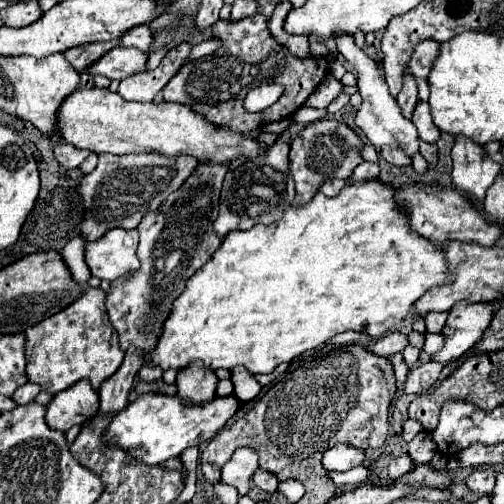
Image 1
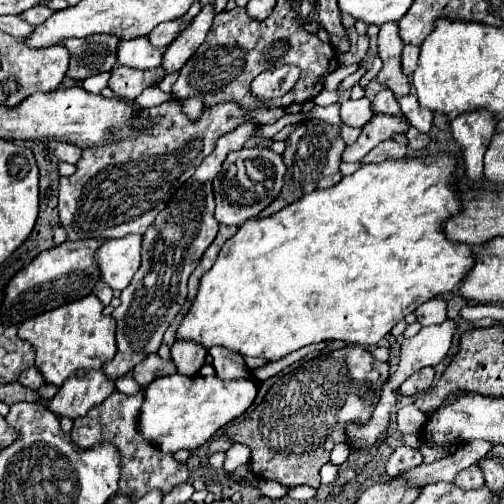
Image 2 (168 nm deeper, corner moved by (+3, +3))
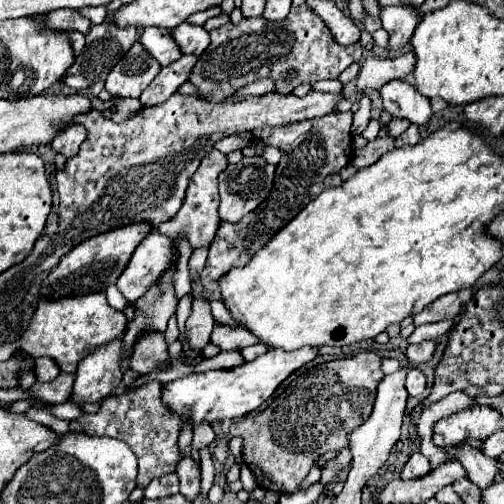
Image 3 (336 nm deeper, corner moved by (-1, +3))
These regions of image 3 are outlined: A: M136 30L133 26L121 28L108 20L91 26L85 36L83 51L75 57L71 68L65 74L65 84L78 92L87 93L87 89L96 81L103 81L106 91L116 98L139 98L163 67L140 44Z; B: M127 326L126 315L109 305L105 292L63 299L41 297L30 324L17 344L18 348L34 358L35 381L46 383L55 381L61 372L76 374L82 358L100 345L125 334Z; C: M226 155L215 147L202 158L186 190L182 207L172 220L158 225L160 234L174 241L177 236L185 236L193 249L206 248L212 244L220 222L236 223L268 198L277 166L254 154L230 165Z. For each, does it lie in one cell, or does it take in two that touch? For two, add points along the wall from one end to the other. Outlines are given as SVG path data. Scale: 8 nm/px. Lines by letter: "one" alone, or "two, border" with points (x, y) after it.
A: two, border (138, 40), (129, 47), (121, 59), (109, 71), (105, 82)
B: two, border (34, 359), (40, 356), (49, 356), (59, 367), (60, 372)
C: two, border (228, 163), (218, 175), (219, 202), (217, 213), (221, 221)

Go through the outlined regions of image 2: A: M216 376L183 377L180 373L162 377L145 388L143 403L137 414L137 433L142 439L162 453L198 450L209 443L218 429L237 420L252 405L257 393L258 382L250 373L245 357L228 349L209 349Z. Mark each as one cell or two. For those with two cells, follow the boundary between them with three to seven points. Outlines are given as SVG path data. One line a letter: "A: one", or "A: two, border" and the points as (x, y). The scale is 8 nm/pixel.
A: two, border (216, 376), (224, 379), (253, 379)

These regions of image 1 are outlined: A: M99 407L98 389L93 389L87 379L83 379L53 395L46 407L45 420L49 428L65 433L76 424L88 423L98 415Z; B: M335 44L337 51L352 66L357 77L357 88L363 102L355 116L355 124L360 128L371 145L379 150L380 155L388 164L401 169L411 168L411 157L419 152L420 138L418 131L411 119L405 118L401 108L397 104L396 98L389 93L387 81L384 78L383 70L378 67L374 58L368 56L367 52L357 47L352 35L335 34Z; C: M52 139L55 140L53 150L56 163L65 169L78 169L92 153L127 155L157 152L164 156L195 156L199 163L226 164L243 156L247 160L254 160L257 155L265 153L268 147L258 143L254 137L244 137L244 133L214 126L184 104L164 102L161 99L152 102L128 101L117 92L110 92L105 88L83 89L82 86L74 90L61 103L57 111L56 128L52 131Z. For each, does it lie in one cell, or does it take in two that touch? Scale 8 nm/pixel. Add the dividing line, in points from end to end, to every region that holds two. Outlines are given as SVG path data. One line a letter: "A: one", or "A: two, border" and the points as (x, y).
A: one
B: two, border (379, 150), (385, 144), (398, 146), (410, 157)
C: two, border (55, 141), (63, 140), (74, 147), (92, 152)

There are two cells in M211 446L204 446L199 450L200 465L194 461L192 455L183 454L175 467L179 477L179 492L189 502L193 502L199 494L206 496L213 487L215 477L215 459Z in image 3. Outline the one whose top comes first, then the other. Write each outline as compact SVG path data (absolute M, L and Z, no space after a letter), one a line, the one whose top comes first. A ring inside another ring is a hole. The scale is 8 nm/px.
M204 446L199 450L200 467L201 467L201 495L206 496L213 487L215 477L215 459L213 458L213 450L211 446Z
M183 454L175 467L179 477L179 492L189 502L193 502L201 494L201 467L194 461L192 455Z

